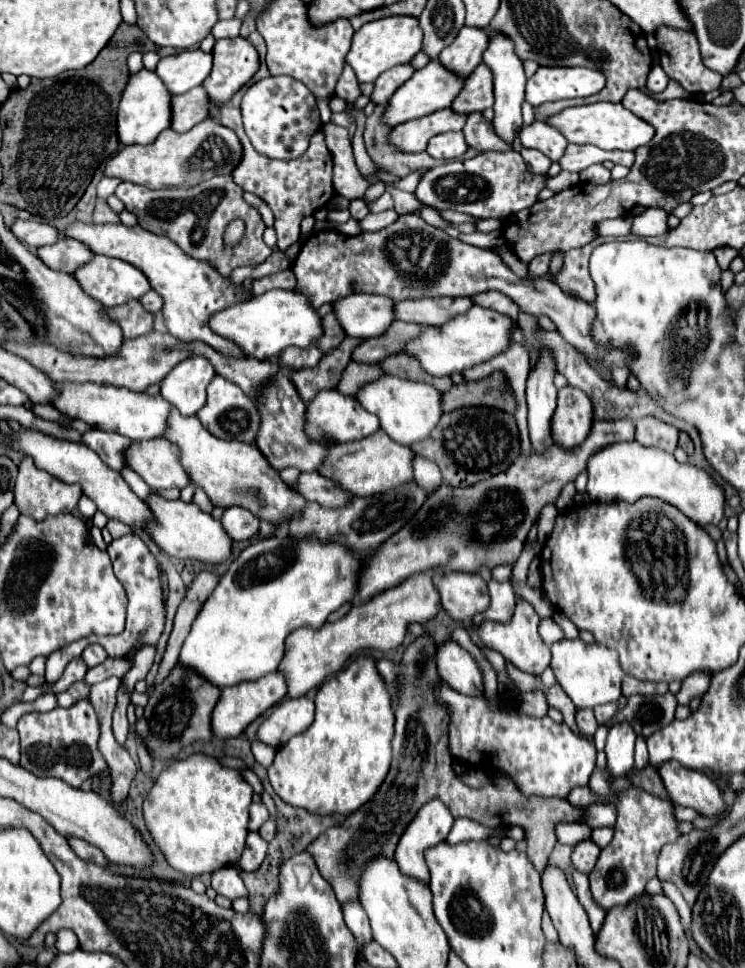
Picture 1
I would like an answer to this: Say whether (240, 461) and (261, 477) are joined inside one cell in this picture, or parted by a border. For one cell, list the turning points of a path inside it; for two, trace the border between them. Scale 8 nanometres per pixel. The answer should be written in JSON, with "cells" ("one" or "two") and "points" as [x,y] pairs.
{"cells":"one","points":[[251,470]]}

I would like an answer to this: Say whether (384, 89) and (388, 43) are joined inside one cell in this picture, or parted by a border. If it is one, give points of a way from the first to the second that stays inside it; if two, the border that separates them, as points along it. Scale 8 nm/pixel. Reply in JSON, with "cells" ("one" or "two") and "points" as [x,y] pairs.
{"cells":"two","points":[[374,84],[374,82],[377,80],[377,77],[381,76],[381,73],[397,68],[399,65],[410,64]]}

